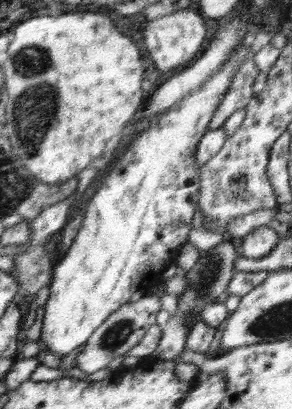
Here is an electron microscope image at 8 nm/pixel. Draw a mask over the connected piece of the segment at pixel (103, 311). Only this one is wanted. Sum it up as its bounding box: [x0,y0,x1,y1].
[38,35,254,356]

